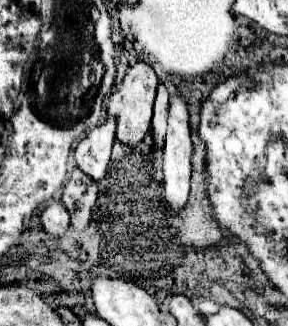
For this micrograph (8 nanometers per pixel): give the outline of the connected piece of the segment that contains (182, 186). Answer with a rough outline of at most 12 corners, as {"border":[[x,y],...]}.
{"border":[[170,101],[164,199],[178,213],[190,191],[188,109]]}

